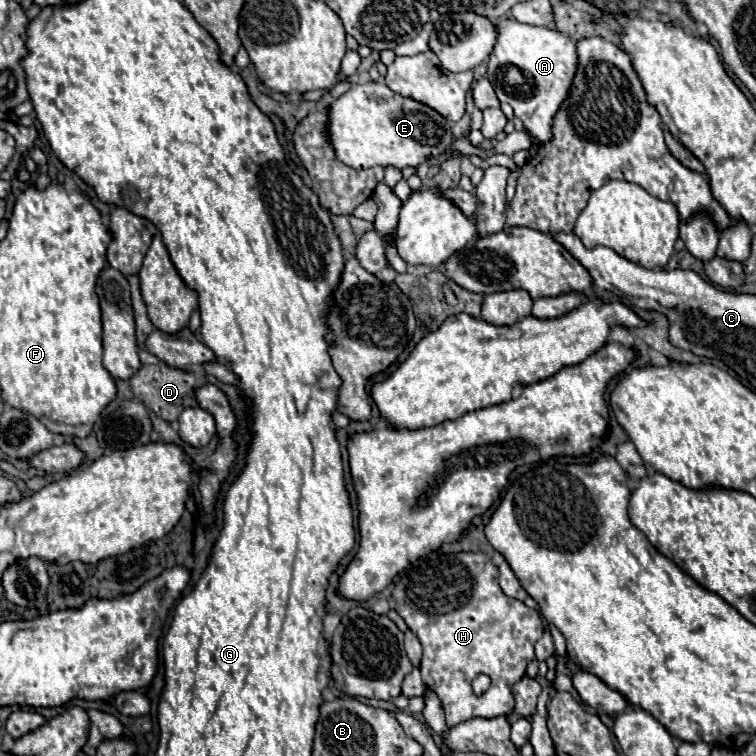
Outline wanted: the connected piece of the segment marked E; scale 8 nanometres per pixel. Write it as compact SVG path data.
M378 82L352 84L346 94L330 104L328 134L332 138L336 156L352 168L416 168L426 160L444 154L454 140L450 122L436 110L420 102L412 102L410 98L400 98L386 84Z

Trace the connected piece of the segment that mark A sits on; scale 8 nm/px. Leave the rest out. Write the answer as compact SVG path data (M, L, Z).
M502 18L494 24L498 38L488 58L488 78L498 78L516 118L540 140L552 138L550 126L576 72L576 44L556 30Z

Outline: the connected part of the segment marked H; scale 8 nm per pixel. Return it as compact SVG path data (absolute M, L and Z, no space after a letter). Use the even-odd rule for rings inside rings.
M458 552L458 554L430 554L408 570L394 586L392 596L396 600L396 612L404 618L408 628L418 636L424 656L420 664L424 684L436 692L440 698L448 726L458 726L460 722L472 718L498 718L508 716L514 710L512 702L512 682L520 680L526 672L526 664L534 658L534 644L544 632L542 618L536 610L528 608L524 602L508 598L498 584L498 568L492 564L490 556L482 552ZM480 674L490 676L492 684L484 694L474 694L472 680Z

